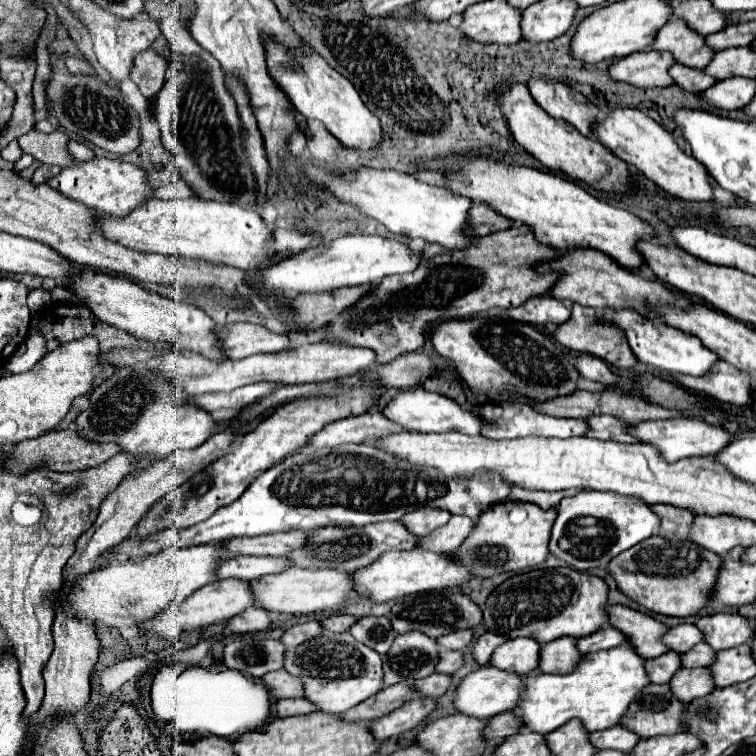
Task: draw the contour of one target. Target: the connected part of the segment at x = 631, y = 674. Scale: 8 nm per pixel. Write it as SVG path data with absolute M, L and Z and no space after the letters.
M622 643L620 647L612 647L608 651L596 651L592 655L584 655L580 665L568 675L546 675L546 673L528 675L524 679L524 683L526 683L524 699L514 709L514 713L524 719L524 727L528 731L536 731L536 733L544 733L544 735L562 727L570 719L580 719L588 731L602 731L602 729L620 725L620 719L624 717L624 713L628 711L632 701L636 699L636 693L640 693L640 689L650 685L644 663L646 663L646 659L636 655L636 651L630 643Z

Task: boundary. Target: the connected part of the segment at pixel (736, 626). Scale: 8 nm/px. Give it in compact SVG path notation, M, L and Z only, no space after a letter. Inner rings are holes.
M734 613L704 615L696 625L700 627L700 631L704 631L706 643L716 651L732 649L754 639L754 625L746 617Z

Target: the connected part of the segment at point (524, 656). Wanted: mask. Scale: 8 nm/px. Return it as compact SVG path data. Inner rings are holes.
M532 637L508 639L508 643L494 651L490 665L506 671L516 671L520 675L534 673L540 665L540 643Z

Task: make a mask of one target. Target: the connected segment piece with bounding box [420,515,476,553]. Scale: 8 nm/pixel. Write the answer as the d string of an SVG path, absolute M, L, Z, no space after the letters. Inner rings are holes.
M452 515L444 527L432 531L428 537L422 537L420 547L436 553L452 553L472 533L474 525L476 521L468 519L466 515Z

